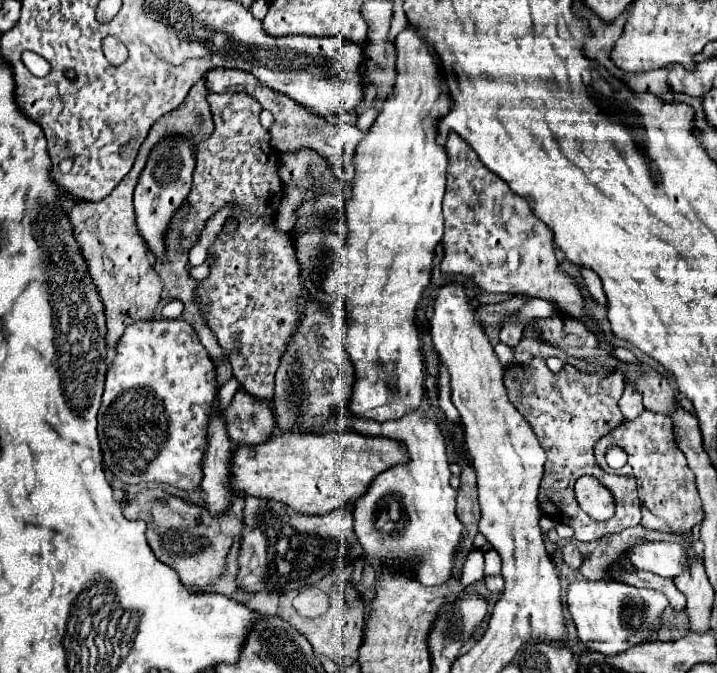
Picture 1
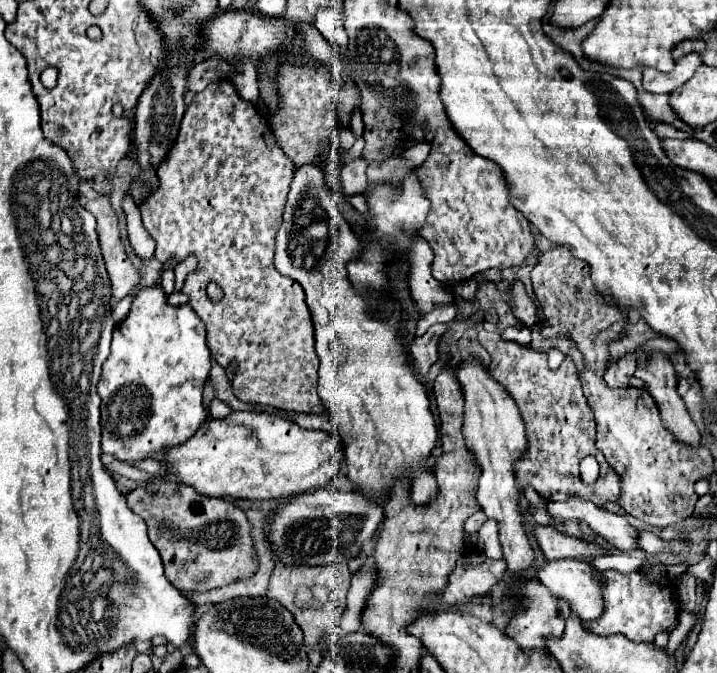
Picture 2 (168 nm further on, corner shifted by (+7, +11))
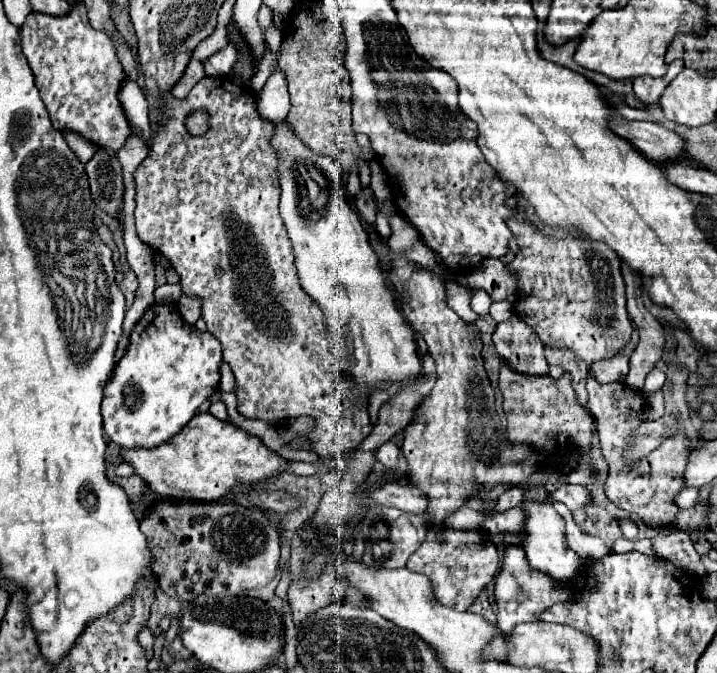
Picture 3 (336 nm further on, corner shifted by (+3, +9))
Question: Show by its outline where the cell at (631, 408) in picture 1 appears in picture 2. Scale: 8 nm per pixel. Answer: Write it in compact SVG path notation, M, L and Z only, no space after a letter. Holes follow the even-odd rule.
M629 352L623 358L619 358L617 362L609 364L609 368L605 370L603 378L605 378L607 386L611 386L611 388L627 388L629 386L629 378L633 376L635 368L637 368L635 352Z

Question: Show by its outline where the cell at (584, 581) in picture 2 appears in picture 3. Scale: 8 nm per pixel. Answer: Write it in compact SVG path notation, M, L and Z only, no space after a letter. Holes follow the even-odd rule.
M527 502L527 524L525 524L525 554L529 560L529 566L533 566L533 570L543 572L547 576L551 576L555 582L571 582L579 576L581 570L581 558L567 546L565 540L565 524L561 520L561 516L553 510L553 506L549 504L541 504L541 502Z

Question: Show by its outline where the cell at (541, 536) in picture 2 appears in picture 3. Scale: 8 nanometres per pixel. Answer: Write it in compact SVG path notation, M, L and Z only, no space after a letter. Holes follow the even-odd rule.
M509 508L509 510L499 512L493 518L485 520L483 528L489 534L495 534L495 532L515 532L515 534L523 536L523 522L525 520L527 520L527 516L523 514L521 508Z

